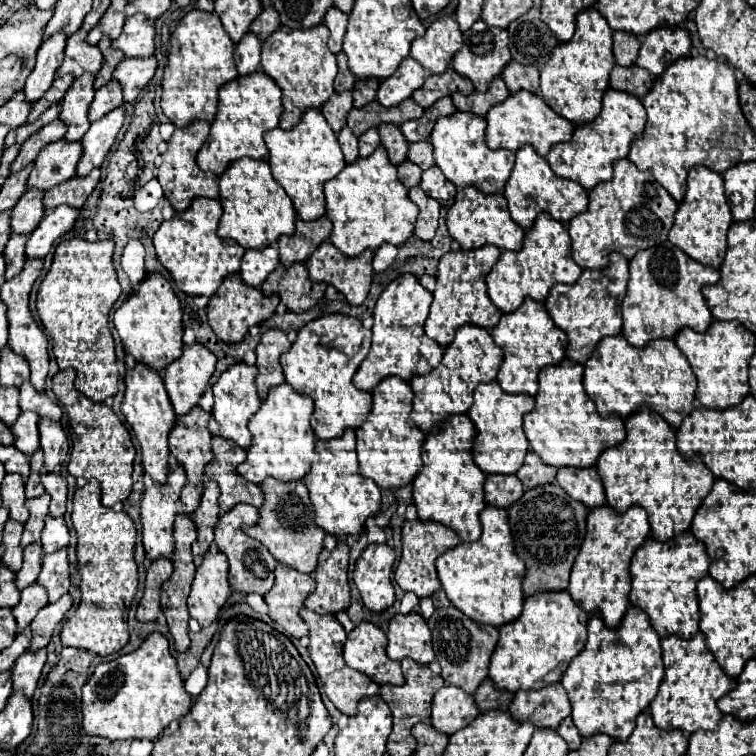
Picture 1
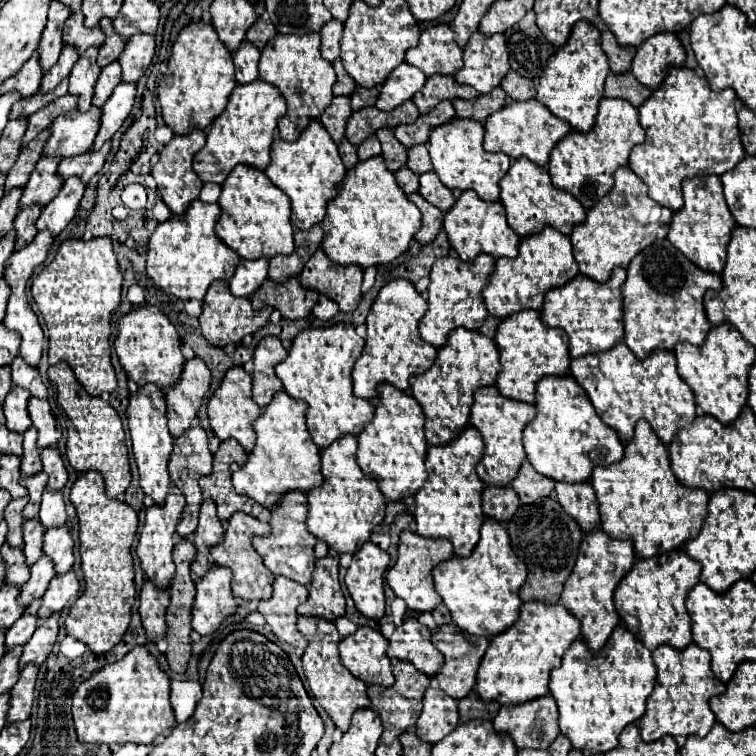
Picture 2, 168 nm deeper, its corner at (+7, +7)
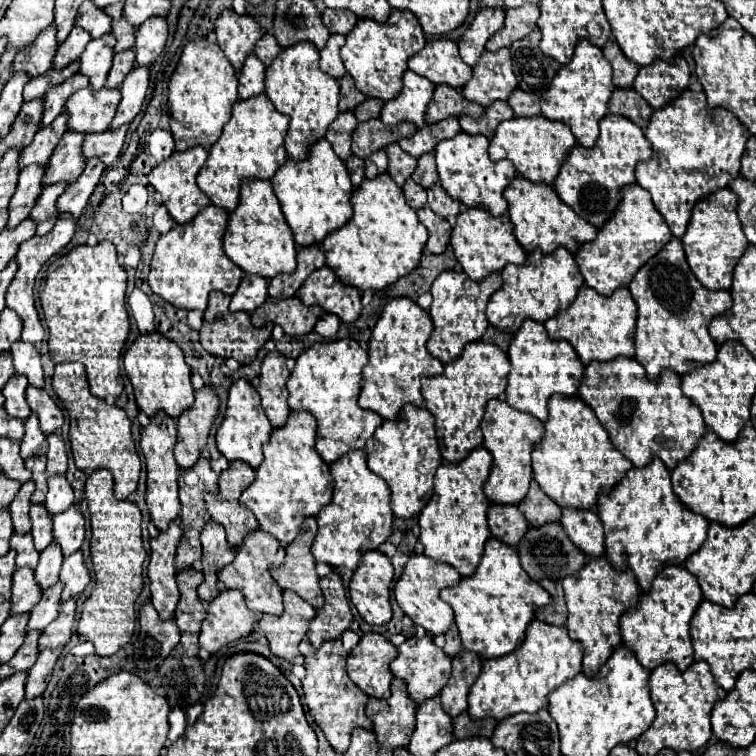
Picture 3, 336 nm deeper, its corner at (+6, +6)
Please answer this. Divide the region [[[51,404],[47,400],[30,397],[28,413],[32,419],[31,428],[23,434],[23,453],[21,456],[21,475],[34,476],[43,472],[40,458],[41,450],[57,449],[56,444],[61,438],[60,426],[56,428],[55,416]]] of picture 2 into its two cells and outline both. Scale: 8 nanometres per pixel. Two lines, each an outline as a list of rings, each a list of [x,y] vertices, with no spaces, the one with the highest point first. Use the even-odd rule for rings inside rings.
[[[30,397],[28,401],[28,413],[32,419],[32,425],[37,430],[38,449],[45,448],[57,449],[56,444],[61,438],[60,426],[56,428],[55,416],[52,413],[51,404],[47,400],[35,399]]]
[[[34,425],[23,434],[23,453],[21,456],[21,475],[34,476],[43,472],[40,458],[41,449],[37,445],[37,430]]]

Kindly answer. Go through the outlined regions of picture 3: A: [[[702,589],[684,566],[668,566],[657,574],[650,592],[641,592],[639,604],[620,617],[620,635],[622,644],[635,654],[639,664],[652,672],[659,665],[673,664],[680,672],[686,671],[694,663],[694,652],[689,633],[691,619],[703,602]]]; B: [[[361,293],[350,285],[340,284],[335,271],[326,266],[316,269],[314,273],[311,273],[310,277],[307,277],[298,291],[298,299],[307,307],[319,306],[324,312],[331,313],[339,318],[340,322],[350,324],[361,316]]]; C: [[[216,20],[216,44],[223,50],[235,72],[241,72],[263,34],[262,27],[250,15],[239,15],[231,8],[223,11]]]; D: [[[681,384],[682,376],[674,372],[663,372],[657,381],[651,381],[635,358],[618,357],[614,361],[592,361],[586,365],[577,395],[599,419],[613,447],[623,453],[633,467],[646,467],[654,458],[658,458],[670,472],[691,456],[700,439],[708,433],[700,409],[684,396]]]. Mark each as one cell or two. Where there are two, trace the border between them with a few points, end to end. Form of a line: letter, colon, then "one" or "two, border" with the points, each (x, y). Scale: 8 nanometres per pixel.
A: one
B: one
C: one
D: one

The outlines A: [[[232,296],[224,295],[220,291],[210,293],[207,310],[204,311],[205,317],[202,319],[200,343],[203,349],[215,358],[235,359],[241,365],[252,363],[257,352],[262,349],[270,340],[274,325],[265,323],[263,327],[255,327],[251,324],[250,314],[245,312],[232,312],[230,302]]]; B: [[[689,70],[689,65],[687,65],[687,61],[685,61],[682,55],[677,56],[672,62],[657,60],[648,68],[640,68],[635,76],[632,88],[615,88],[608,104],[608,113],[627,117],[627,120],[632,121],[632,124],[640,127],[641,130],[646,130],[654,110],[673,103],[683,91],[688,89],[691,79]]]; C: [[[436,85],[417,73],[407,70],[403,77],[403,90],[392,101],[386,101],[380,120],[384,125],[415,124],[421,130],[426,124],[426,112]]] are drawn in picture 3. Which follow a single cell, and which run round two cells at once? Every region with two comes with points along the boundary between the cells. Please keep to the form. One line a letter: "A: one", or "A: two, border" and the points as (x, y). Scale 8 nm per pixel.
A: one
B: two, border (632, 87), (643, 98), (654, 109)
C: one

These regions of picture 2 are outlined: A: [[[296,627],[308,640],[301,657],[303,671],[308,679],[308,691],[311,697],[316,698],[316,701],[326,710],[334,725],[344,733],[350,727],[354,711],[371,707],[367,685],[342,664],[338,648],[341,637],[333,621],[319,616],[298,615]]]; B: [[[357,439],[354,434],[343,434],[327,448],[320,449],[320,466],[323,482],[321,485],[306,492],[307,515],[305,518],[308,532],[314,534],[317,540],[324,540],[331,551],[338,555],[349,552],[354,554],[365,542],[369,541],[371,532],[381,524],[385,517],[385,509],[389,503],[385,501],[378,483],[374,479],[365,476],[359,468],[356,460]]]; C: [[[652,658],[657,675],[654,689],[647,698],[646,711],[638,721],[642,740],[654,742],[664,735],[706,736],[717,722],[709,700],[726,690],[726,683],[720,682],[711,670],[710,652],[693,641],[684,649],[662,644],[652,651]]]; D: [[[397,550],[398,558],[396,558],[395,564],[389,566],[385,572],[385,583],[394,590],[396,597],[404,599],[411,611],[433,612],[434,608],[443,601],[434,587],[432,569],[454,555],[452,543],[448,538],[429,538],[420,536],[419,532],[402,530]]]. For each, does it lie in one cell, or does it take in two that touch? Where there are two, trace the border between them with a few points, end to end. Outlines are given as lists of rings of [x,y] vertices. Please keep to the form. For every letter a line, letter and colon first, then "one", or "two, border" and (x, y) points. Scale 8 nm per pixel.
A: one
B: one
C: one
D: one

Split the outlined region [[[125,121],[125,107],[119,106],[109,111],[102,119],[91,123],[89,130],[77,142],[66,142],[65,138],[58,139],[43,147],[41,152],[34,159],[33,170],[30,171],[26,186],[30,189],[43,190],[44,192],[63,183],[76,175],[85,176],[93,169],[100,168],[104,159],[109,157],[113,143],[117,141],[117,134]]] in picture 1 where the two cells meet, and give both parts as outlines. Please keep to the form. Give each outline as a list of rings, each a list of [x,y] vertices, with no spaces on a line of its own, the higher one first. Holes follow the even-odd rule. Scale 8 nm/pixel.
[[[119,106],[109,111],[102,119],[91,123],[89,130],[80,140],[82,157],[78,160],[76,175],[85,176],[93,169],[100,168],[104,159],[109,157],[124,121],[125,107]]]
[[[58,139],[43,147],[34,159],[33,170],[30,171],[26,186],[44,192],[63,183],[76,174],[78,160],[82,157],[82,143],[66,142]]]

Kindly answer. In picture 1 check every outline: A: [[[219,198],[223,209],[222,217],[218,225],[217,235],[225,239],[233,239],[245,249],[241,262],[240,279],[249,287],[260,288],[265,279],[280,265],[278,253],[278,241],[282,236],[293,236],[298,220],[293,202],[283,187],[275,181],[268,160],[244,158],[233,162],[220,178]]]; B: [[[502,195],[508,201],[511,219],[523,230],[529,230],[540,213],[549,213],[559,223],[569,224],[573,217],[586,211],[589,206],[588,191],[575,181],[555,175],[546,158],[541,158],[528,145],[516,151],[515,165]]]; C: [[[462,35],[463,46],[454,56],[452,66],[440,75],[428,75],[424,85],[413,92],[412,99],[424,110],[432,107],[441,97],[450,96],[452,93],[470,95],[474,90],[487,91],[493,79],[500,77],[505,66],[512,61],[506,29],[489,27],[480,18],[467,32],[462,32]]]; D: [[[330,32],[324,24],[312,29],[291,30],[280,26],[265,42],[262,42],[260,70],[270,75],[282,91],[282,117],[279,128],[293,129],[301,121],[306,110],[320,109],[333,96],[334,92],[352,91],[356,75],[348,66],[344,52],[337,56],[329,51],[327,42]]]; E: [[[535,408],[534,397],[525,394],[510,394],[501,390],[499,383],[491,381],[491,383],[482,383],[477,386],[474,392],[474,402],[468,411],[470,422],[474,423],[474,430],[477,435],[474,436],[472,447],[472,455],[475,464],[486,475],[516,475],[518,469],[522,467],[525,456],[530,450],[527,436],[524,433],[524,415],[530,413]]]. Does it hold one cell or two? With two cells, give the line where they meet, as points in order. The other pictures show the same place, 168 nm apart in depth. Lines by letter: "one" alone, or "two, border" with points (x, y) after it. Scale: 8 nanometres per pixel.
A: two, border (276, 245), (260, 249), (245, 250)
B: one
C: two, border (452, 66), (458, 74), (464, 76), (473, 85), (474, 89)
D: two, border (336, 56), (337, 71), (333, 81), (334, 91)
E: one

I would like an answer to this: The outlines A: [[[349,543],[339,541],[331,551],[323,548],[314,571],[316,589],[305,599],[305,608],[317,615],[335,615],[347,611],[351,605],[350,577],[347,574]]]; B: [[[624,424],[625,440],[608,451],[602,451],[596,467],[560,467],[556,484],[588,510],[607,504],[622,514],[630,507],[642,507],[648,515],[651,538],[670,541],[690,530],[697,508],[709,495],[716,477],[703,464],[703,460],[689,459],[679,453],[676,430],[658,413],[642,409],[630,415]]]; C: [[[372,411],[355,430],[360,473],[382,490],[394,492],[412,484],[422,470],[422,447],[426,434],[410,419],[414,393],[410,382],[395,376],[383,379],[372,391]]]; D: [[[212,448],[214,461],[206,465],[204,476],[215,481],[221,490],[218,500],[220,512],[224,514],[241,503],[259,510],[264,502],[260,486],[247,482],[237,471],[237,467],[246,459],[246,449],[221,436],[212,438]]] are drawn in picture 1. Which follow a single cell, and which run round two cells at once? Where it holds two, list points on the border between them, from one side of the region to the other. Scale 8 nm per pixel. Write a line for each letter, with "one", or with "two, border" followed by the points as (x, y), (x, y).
A: one
B: two, border (596, 467), (596, 472), (602, 482), (606, 503)
C: one
D: one

